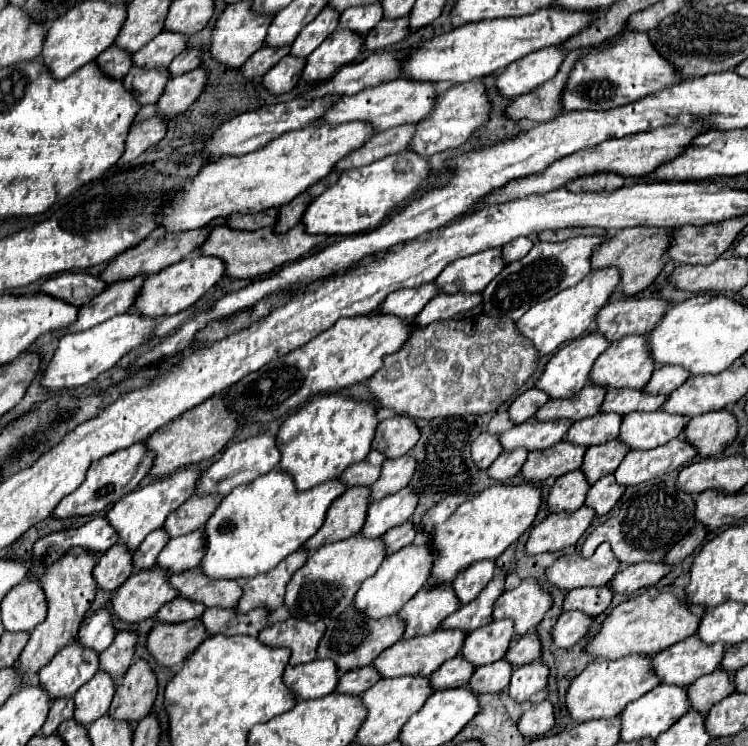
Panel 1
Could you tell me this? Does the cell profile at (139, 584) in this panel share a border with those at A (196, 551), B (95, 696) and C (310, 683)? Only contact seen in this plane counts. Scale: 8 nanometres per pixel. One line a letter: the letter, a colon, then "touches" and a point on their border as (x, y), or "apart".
A: touches (161, 569)
B: apart
C: apart

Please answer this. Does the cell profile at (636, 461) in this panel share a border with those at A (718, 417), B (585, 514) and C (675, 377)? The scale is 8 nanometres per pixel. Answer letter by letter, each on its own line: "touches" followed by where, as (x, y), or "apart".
A: touches (690, 444)
B: apart
C: apart

